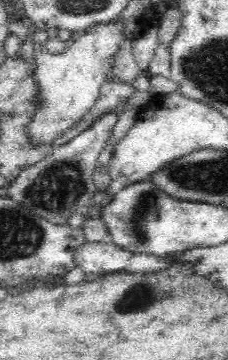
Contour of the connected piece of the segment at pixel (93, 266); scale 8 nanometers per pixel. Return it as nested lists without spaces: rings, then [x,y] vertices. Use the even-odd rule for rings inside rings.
[[[111,240],[81,245],[74,254],[77,267],[85,272],[119,273],[128,265],[133,252],[117,246]]]

